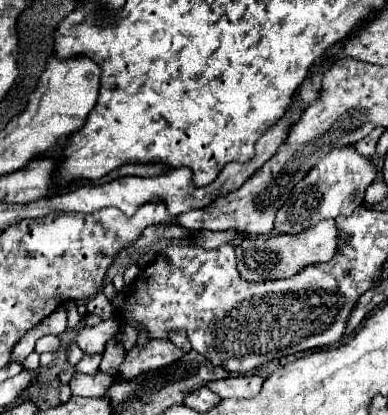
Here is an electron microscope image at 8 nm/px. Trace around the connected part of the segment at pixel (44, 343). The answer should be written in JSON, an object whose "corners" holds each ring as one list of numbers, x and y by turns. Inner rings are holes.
{"corners":[[44,337,38,341,38,347,36,347,36,353,44,353,44,351,60,351,62,349,62,341,60,337]]}

